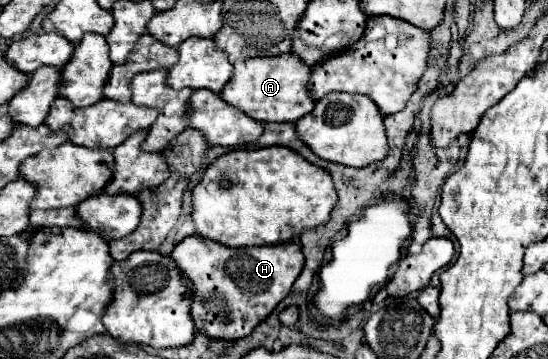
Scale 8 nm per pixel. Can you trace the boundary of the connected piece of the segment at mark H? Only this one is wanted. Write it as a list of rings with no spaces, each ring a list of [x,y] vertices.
[[[197,234],[181,240],[169,256],[179,262],[179,270],[193,284],[191,316],[195,330],[213,340],[227,342],[249,336],[257,324],[265,322],[275,306],[291,292],[305,264],[301,246],[295,242],[259,248],[227,248]]]

